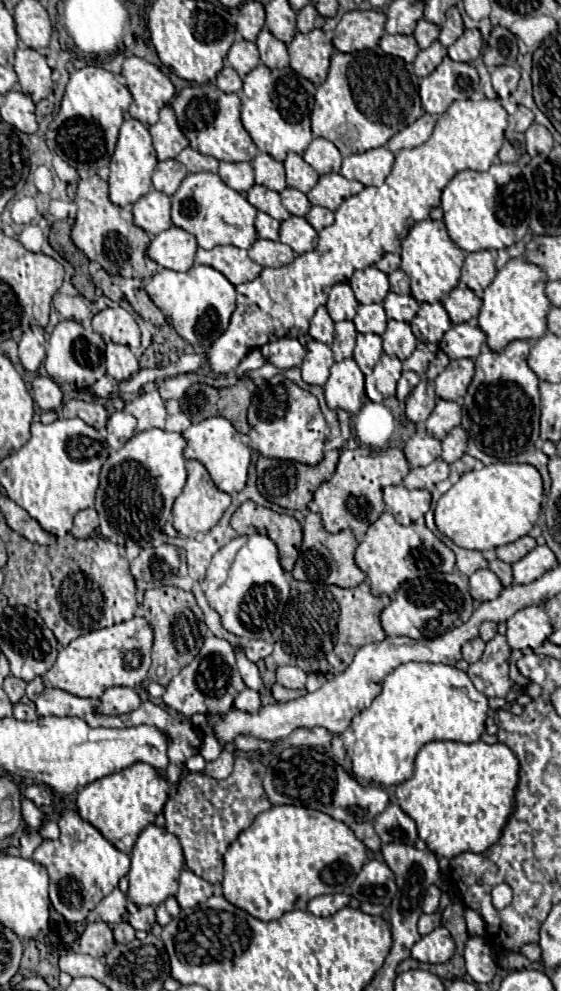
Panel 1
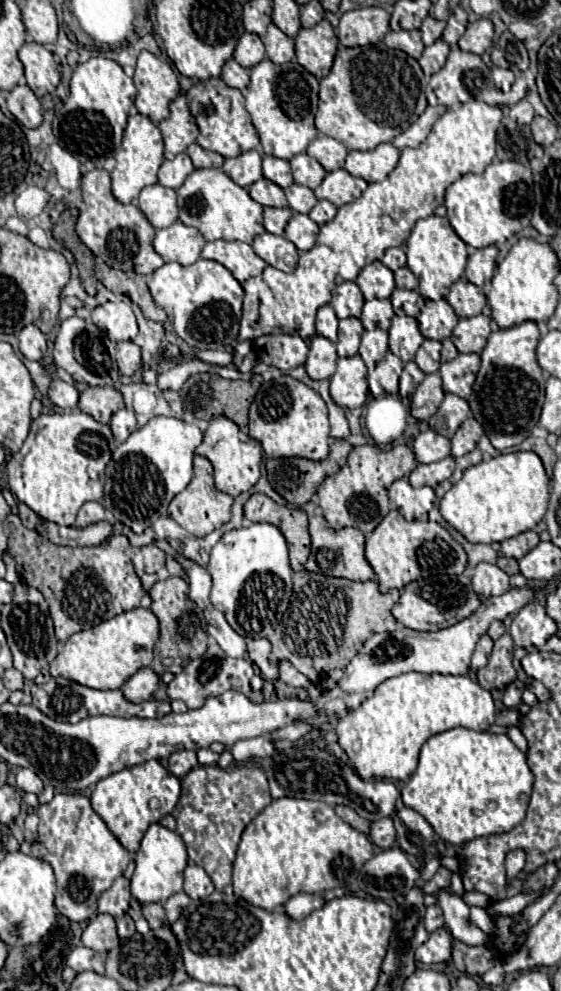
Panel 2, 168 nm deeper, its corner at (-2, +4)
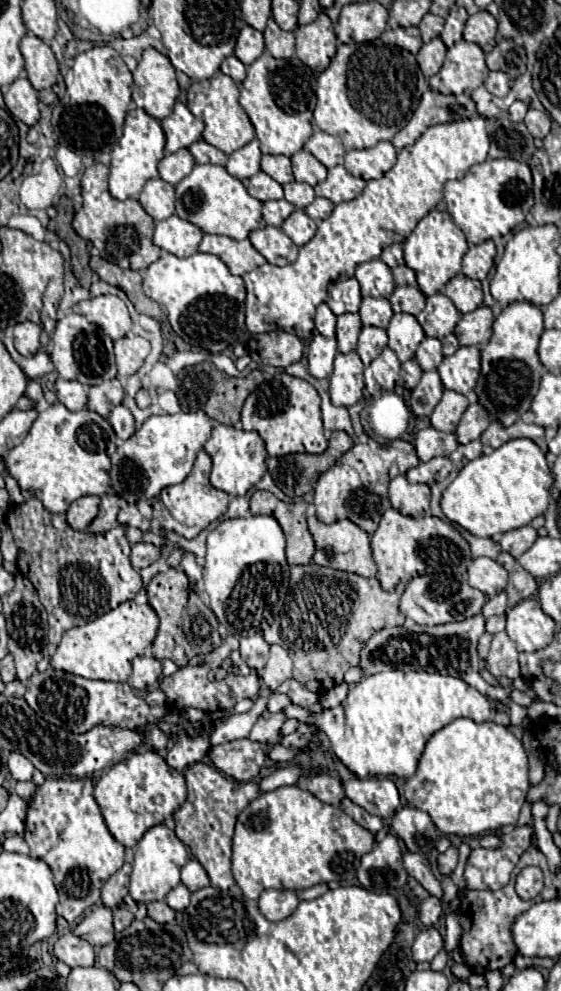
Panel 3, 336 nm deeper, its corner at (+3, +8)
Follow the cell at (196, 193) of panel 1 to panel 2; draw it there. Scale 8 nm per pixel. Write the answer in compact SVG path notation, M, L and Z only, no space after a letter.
M200 168L194 170L186 182L178 188L178 210L180 222L194 226L202 232L204 240L240 240L252 244L254 236L264 232L262 206L250 198L248 190L238 186L226 176L222 168Z

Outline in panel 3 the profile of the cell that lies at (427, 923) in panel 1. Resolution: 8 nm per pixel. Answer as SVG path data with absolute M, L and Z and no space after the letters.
M427 896L419 908L419 918L425 926L433 926L441 918L441 900L435 896Z

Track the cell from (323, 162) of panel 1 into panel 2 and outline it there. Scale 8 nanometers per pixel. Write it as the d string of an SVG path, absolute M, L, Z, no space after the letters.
M318 134L310 144L308 144L308 156L316 158L326 172L344 168L344 158L346 158L348 150L344 148L342 142L338 142L336 138Z

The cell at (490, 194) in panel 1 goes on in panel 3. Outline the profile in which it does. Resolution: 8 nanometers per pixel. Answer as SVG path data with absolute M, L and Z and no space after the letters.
M489 158L483 164L473 166L461 180L445 184L445 204L469 244L507 236L513 228L525 222L525 216L533 206L531 170L527 162L517 162L513 158Z

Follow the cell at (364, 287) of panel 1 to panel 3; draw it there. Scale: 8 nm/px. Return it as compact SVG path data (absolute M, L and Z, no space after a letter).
M379 258L361 264L355 272L355 278L361 284L361 294L363 296L389 298L395 290L395 280L393 280L391 268Z

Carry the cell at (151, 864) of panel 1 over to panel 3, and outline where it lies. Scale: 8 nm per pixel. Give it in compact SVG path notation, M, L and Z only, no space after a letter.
M157 824L149 828L135 848L133 872L131 872L131 884L129 884L133 900L135 902L165 900L167 892L179 884L179 870L187 864L187 860L189 860L187 848L173 830L169 830L165 824Z

